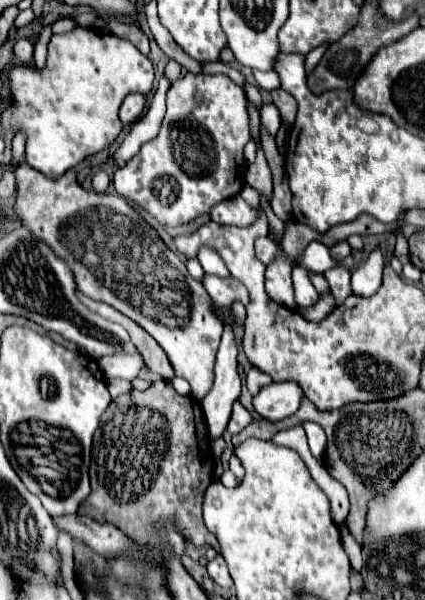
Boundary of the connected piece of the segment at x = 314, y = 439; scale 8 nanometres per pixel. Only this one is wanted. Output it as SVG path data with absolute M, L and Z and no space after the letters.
M308 421L302 423L302 427L312 455L319 459L326 450L327 438L324 430L318 424Z

